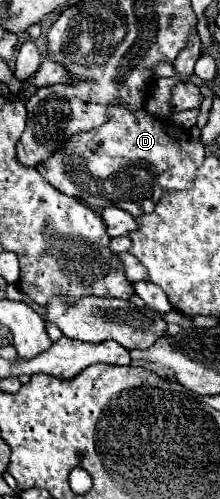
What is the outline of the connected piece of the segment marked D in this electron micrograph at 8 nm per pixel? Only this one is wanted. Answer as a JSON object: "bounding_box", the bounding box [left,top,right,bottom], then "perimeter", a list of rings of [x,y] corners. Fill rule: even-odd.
{"bounding_box":[38,107,204,217],"perimeter":[[[124,107],[112,109],[112,119],[96,131],[80,133],[72,143],[42,163],[38,173],[64,195],[76,197],[90,207],[120,207],[134,217],[152,213],[166,191],[190,189],[196,169],[204,161],[204,147],[192,141],[186,131],[158,121],[144,109],[130,113]]]}

